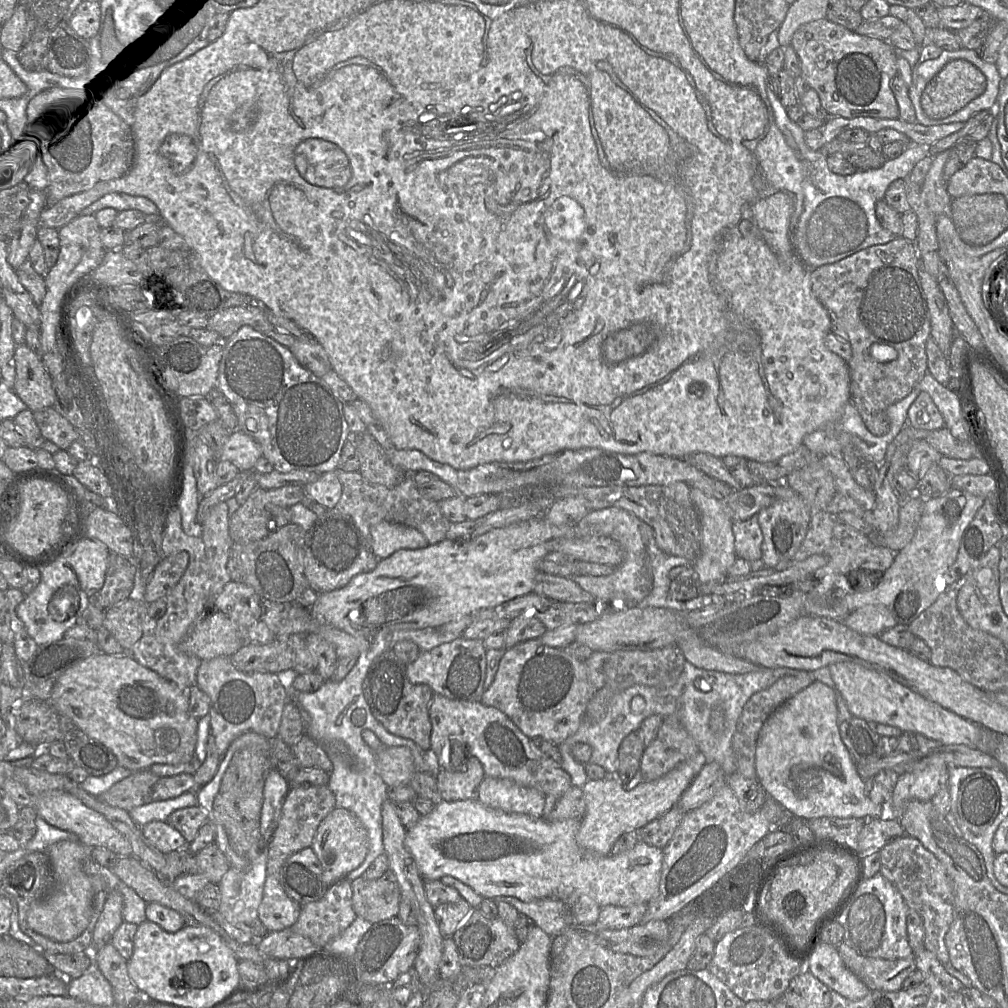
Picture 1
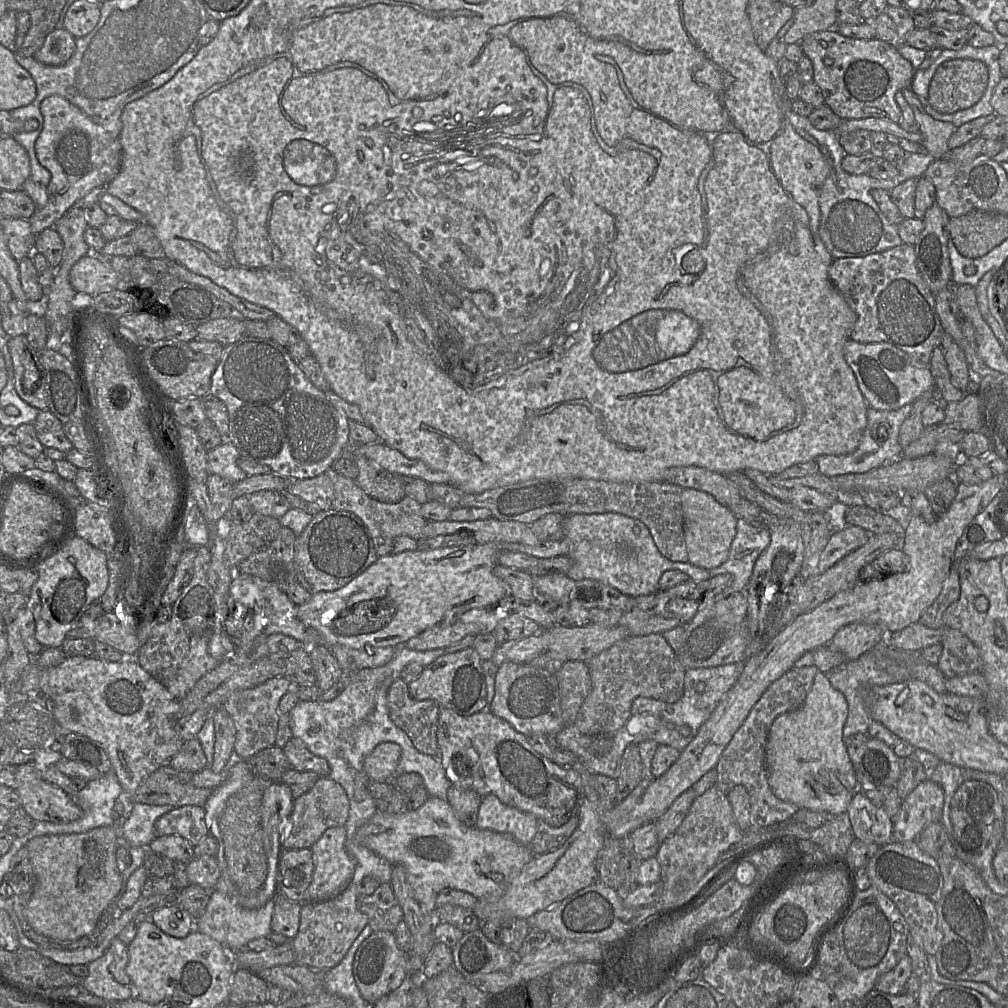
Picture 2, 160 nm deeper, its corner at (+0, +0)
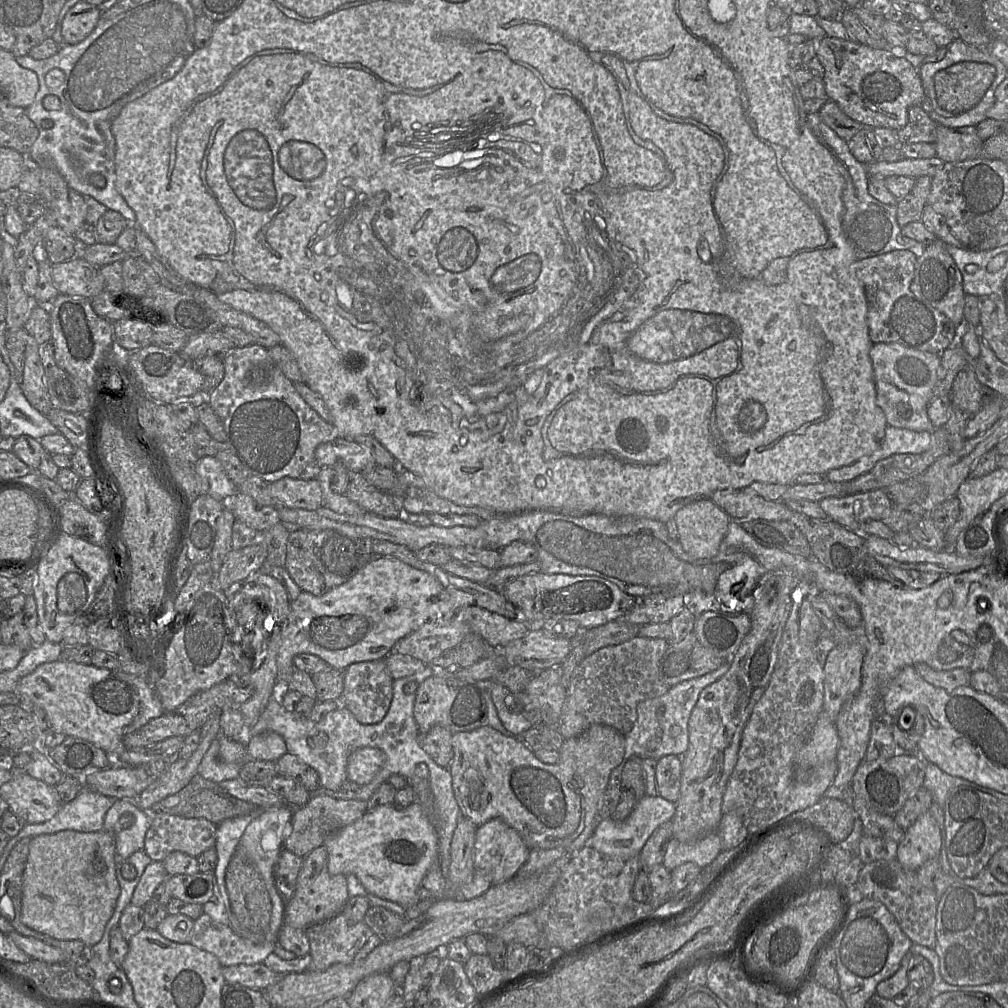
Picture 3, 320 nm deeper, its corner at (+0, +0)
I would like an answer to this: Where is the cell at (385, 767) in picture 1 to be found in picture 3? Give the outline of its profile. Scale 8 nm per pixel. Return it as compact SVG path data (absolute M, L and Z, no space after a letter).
M358 748L348 757L347 779L359 785L368 784L381 770L385 761L386 754L379 748Z

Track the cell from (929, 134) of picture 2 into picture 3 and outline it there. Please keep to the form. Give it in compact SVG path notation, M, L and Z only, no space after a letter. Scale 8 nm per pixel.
M938 125L936 129L936 157L944 162L974 159L981 156L983 141L975 126L950 128Z

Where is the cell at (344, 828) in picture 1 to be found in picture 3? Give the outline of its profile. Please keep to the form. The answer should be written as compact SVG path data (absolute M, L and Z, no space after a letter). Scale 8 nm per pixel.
M322 844L304 858L297 877L295 893L291 899L288 899L284 923L293 928L306 930L311 925L329 920L342 912L348 899L347 876L329 873L328 852Z

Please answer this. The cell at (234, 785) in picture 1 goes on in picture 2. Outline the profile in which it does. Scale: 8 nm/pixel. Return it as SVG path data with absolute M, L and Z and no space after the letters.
M238 760L227 771L225 781L213 789L205 802L204 812L215 815L222 811L218 818L222 838L216 840L216 856L221 870L220 878L226 884L227 896L233 903L253 910L274 898L284 828L290 821L293 801L290 788L283 782L263 782L253 773L249 761Z

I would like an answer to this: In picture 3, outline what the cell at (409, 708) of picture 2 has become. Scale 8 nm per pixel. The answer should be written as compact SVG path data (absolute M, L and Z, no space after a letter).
M434 726L426 733L419 733L418 742L438 765L449 768L454 756L452 734L442 726Z

